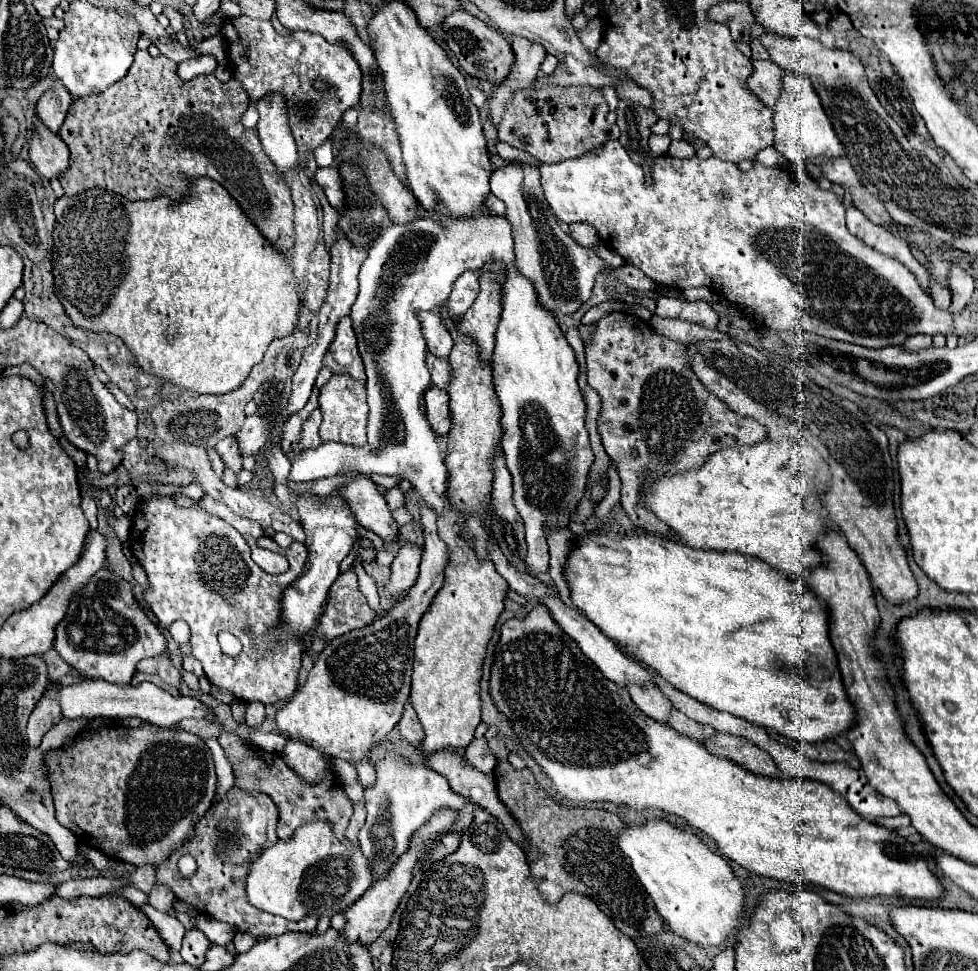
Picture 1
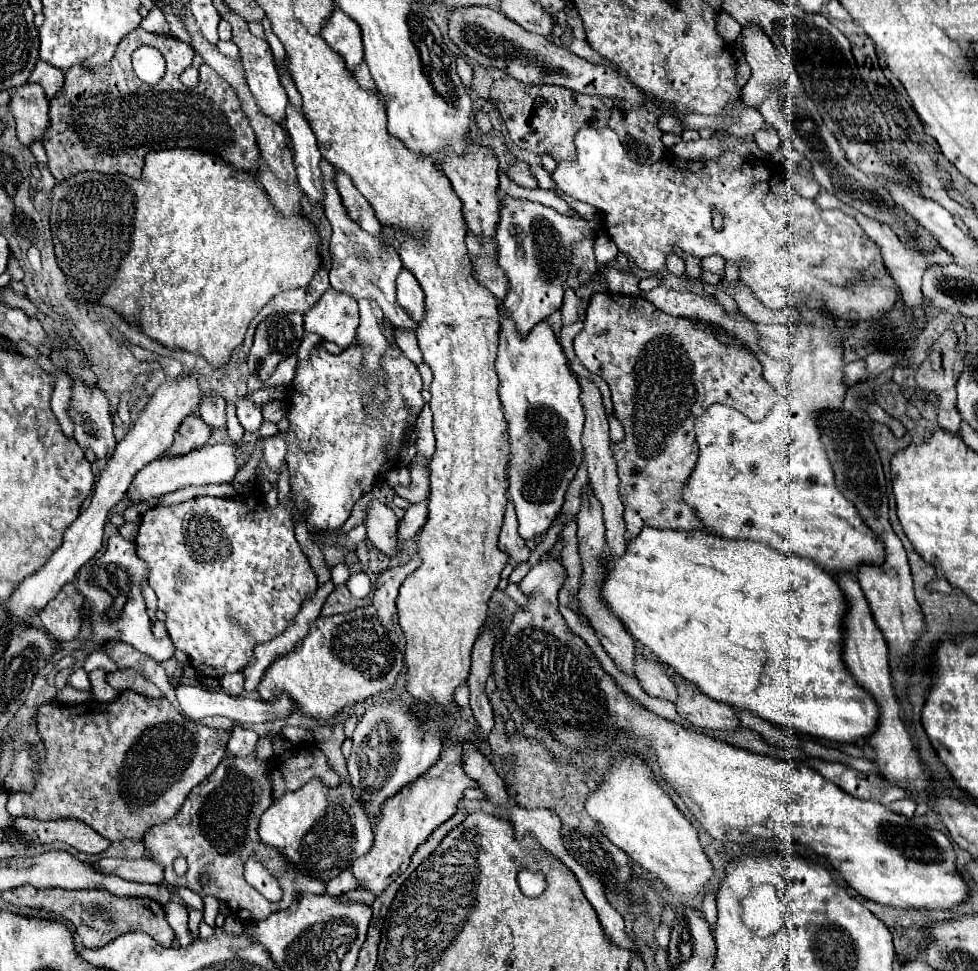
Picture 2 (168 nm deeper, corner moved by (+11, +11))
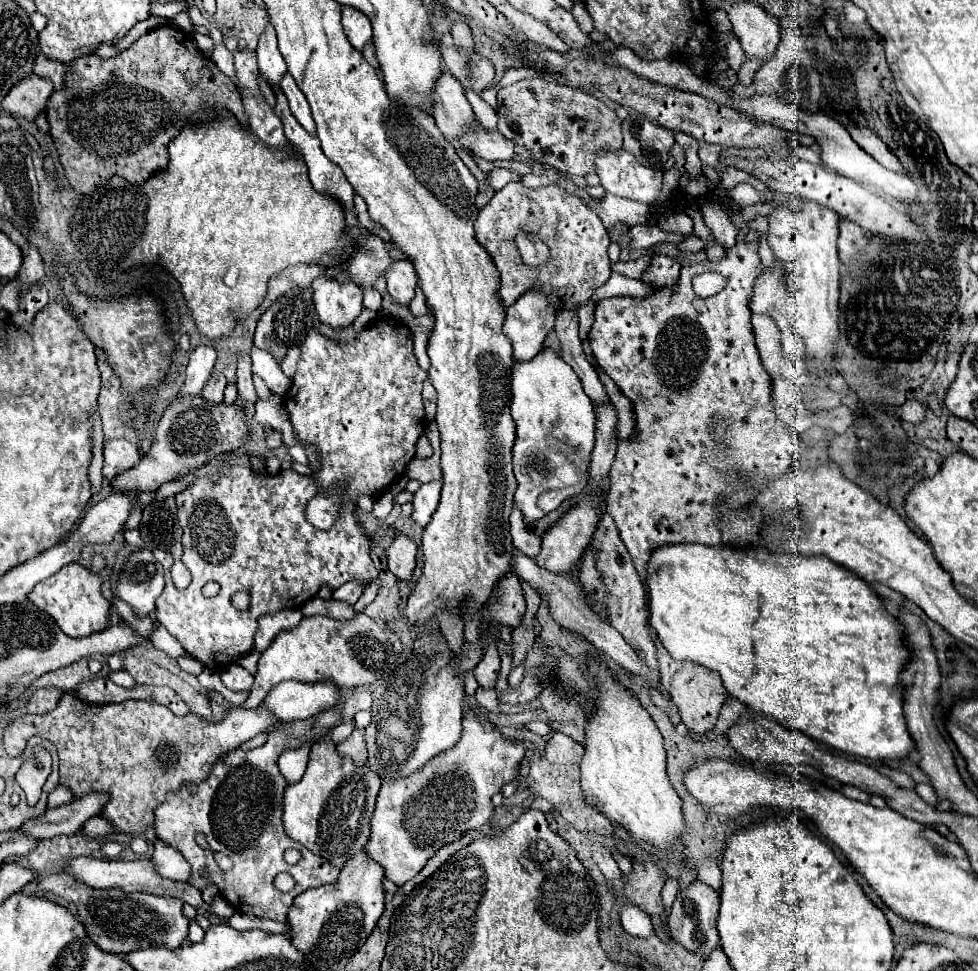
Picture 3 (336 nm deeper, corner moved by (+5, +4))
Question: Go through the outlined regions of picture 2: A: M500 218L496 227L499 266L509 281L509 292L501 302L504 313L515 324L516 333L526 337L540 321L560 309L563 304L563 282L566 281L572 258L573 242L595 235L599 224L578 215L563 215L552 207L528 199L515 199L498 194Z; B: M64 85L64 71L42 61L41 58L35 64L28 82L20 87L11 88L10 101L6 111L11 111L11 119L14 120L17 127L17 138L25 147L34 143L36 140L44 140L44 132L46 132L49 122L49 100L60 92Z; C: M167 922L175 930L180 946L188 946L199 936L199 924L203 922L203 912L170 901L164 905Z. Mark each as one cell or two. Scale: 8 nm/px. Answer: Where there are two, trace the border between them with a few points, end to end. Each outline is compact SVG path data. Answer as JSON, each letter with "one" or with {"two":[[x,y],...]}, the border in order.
{"A":"one","B":{"two":[[28,82],[37,83],[43,89],[48,100]]},"C":{"two":[[188,907],[187,929],[193,938]]}}

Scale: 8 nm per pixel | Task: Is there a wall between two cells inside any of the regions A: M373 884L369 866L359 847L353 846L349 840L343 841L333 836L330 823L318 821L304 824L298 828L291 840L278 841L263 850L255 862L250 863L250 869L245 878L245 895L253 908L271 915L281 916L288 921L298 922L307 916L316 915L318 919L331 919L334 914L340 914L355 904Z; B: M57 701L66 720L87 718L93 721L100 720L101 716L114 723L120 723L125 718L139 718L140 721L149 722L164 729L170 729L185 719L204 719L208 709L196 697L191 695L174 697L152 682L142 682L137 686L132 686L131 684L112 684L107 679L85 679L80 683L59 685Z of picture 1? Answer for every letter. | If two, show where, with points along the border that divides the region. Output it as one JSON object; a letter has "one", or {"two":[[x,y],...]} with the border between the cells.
{"A":"one","B":"one"}

